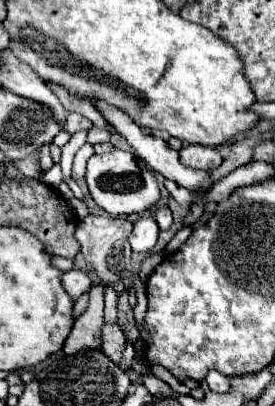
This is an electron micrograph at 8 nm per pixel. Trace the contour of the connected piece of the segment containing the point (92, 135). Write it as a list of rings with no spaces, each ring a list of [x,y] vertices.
[[[92,126],[92,128],[88,130],[86,142],[98,144],[98,142],[108,142],[108,140],[110,140],[110,130],[106,130],[106,128],[96,128],[96,126]]]

